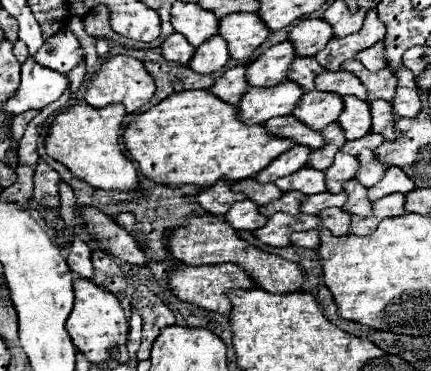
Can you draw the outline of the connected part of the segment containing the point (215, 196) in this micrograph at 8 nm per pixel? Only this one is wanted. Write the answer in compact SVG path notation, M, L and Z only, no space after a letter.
M221 182L215 184L213 188L205 188L197 194L197 204L201 208L205 208L205 212L215 214L215 216L223 216L229 212L229 208L233 206L233 202L243 200L245 196L237 196L237 192L233 192L229 188L229 184Z

